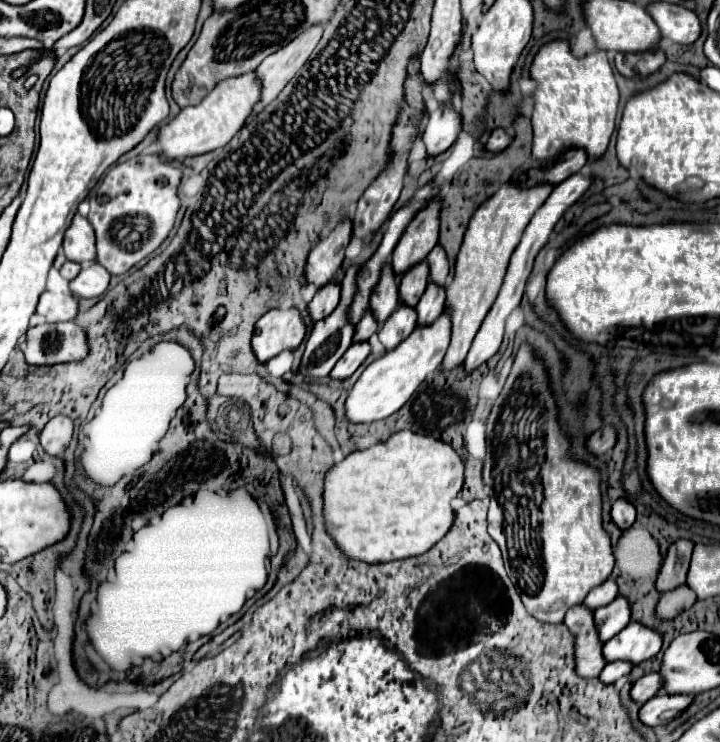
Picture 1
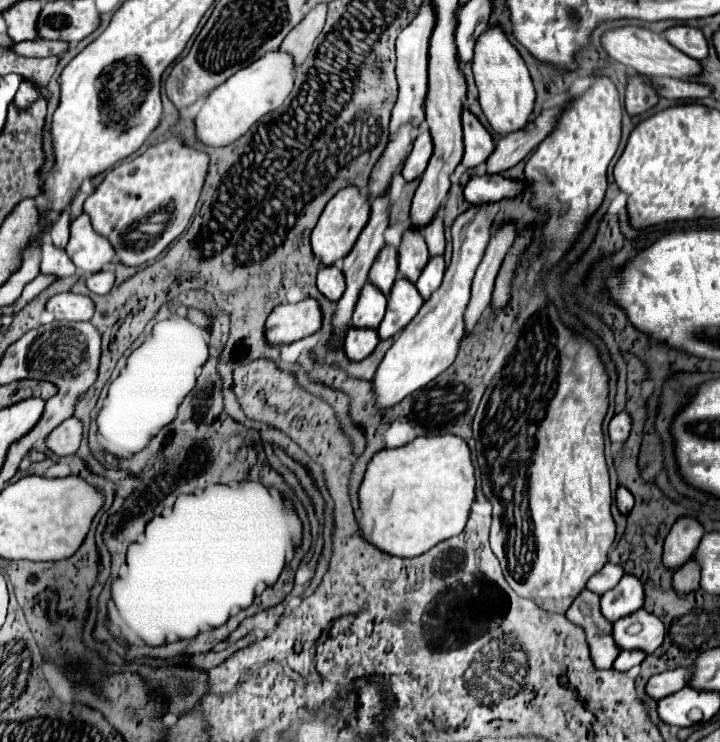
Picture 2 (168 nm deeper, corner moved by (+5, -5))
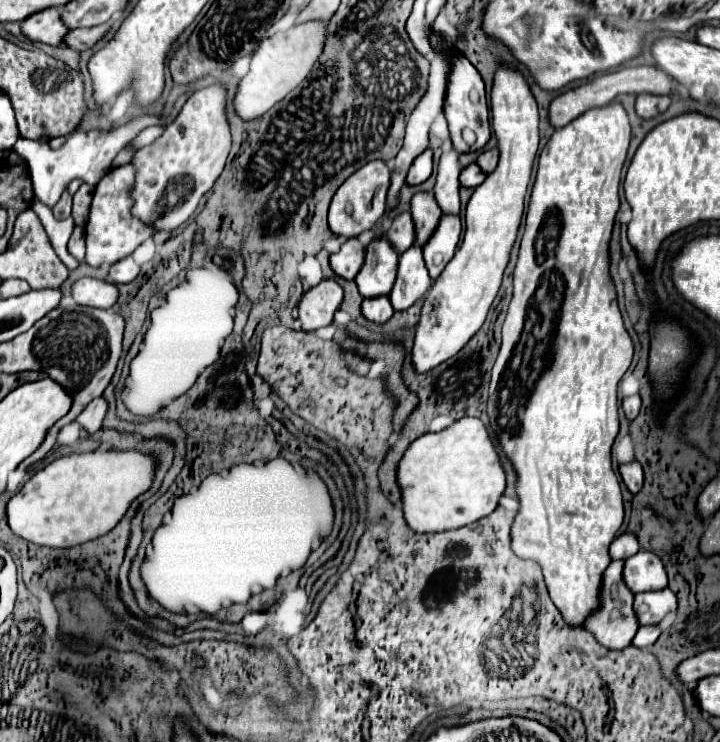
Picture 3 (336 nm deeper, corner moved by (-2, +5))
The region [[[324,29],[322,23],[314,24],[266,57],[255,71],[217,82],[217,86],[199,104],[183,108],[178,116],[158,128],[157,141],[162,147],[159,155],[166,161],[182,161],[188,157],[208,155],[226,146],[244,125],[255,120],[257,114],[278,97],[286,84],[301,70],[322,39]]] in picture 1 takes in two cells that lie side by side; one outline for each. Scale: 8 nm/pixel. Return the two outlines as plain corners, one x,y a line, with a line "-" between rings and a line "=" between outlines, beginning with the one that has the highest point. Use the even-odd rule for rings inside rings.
322,23
314,24
310,26
310,29
304,29
298,37
294,38
290,43
285,43
283,47
270,54
256,68
256,75
262,81
262,96
261,100
255,105
253,114
247,120
248,124
255,120
257,114
267,104
270,104
278,97
286,84
306,64
312,55
312,51
322,39
324,29
325,25
=
254,70
217,82
199,104
183,108
178,116
158,128
157,141
162,147
159,155
166,161
182,161
188,157
208,155
226,146
248,124
255,105
261,100
261,88
261,78

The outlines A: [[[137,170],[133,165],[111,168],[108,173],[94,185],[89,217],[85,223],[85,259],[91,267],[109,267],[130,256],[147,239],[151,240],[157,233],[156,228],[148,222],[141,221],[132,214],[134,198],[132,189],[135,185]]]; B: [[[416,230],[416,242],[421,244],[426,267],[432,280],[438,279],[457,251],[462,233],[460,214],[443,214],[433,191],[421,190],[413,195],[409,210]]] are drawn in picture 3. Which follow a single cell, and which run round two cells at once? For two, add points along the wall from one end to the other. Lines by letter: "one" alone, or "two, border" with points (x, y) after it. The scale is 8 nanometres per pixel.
A: one
B: two, border (442, 213), (433, 231), (421, 244)

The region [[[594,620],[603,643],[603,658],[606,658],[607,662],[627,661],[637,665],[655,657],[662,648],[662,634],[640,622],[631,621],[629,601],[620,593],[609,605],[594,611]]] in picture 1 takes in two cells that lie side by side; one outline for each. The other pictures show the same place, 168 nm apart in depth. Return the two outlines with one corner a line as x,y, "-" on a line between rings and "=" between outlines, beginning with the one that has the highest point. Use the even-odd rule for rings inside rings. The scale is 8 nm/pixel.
617,594
609,605
597,608
594,611
594,620
599,638
602,643
610,641
628,623
631,622
631,607
627,598
=
631,621
610,641
603,643
607,662
627,661
634,665
655,657
662,648
663,636
640,622

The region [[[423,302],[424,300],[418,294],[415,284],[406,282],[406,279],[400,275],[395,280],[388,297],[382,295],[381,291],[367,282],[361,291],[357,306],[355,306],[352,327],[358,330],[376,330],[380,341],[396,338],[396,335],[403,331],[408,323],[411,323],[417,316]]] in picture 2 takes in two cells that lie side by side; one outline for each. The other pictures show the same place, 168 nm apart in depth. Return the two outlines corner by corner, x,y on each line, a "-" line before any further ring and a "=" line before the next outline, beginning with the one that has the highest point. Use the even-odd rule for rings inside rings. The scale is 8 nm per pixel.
399,275
388,296
383,321
376,330
378,339
385,341
396,338
396,335
403,331
408,323
411,323
417,316
423,302
424,300
418,294
415,284
406,282
406,279
=
366,283
352,316
352,327
358,330
377,330
386,313
388,297

